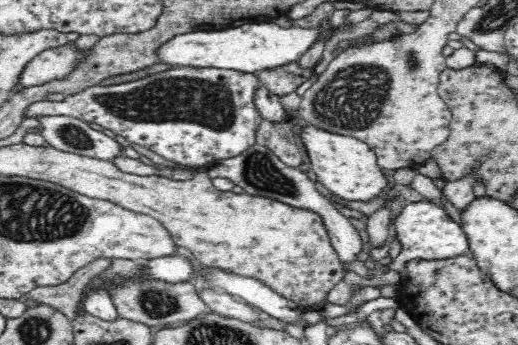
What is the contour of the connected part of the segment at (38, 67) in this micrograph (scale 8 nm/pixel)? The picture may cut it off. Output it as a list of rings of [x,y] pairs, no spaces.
[[[71,42],[42,50],[24,66],[18,82],[23,88],[29,88],[67,78],[85,56],[87,56],[87,50],[73,47]]]

